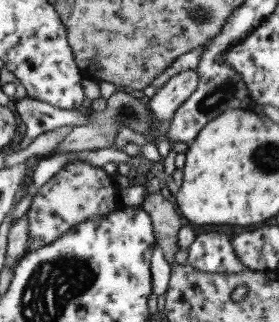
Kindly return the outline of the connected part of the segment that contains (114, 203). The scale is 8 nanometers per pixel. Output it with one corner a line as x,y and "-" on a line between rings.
84,162
64,164
49,180
46,180
26,210
27,242
26,252
37,250
57,240
70,228
85,220
105,216
122,204
117,196
118,188
110,181
110,175
102,167

